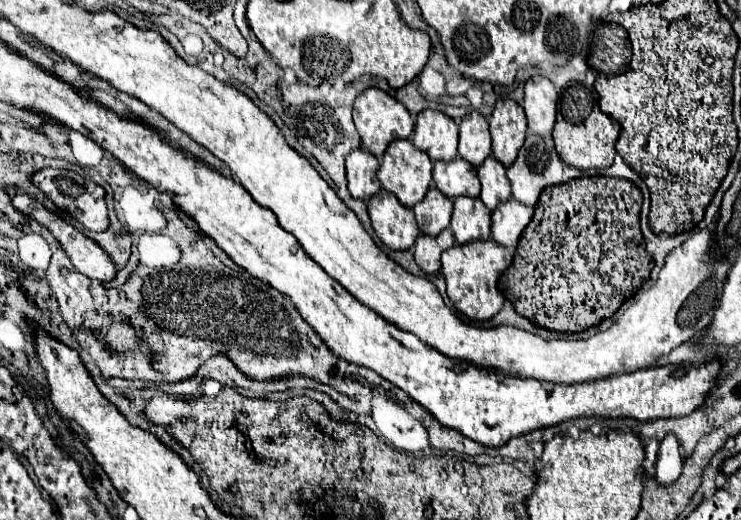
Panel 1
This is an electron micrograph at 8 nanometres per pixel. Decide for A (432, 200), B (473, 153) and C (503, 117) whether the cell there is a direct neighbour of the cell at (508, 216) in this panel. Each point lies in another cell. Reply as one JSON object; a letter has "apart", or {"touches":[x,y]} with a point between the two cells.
{"A":"apart","B":"apart","C":"apart"}

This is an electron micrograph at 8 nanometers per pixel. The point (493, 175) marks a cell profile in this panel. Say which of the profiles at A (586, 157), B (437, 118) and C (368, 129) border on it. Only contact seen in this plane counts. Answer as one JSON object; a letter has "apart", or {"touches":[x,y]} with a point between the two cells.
{"A":"apart","B":"apart","C":"apart"}

